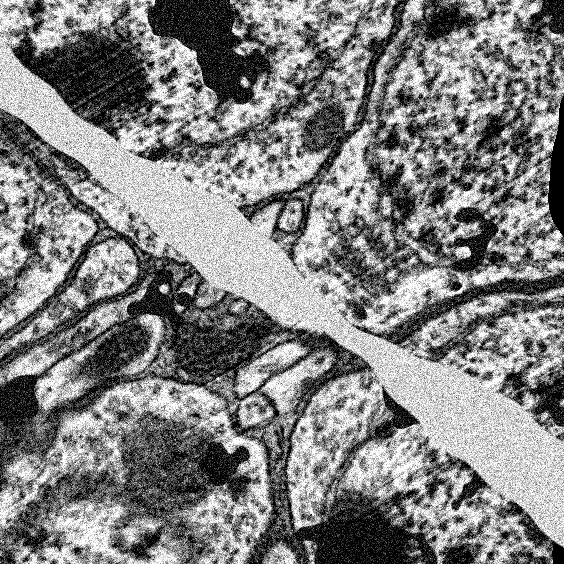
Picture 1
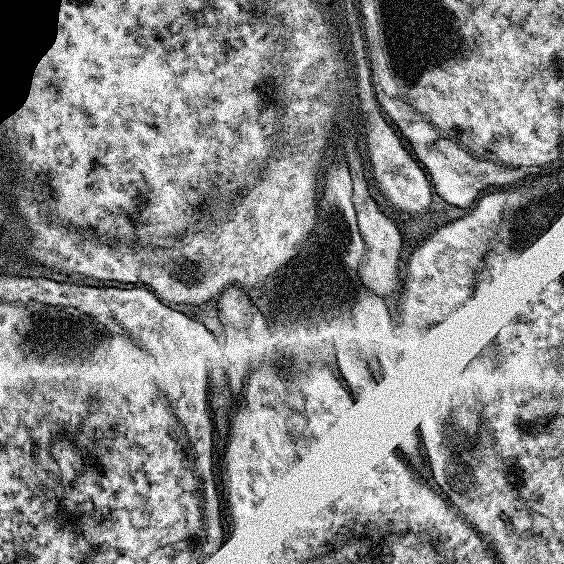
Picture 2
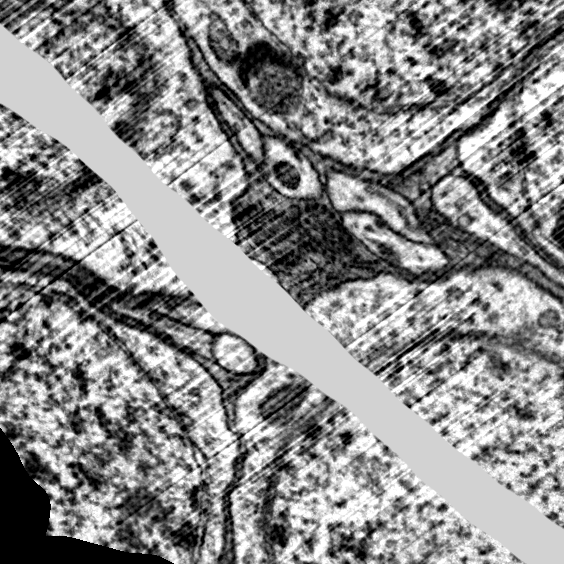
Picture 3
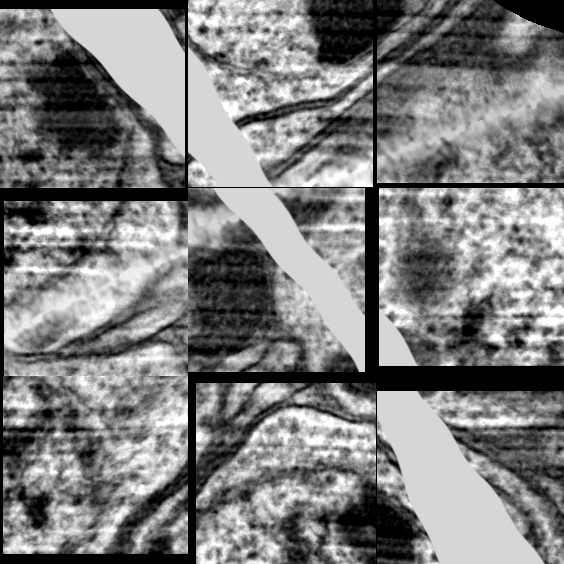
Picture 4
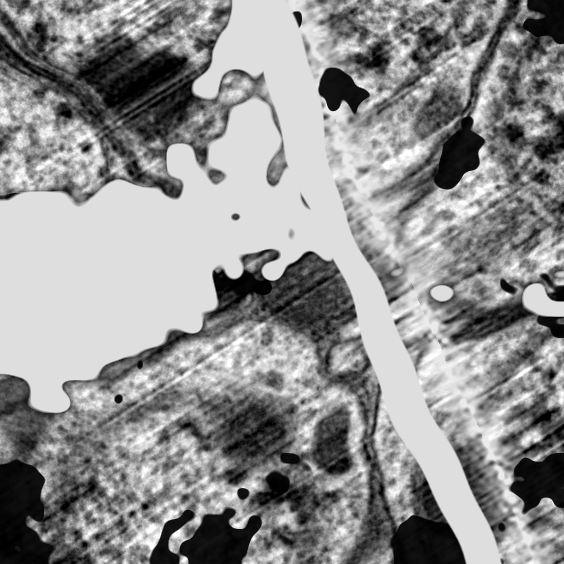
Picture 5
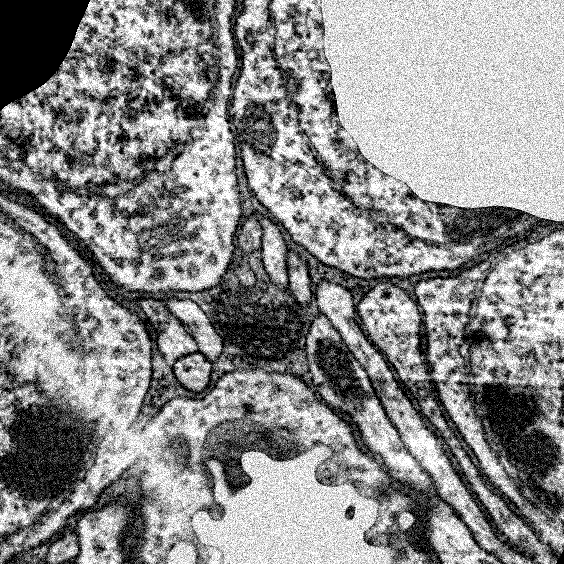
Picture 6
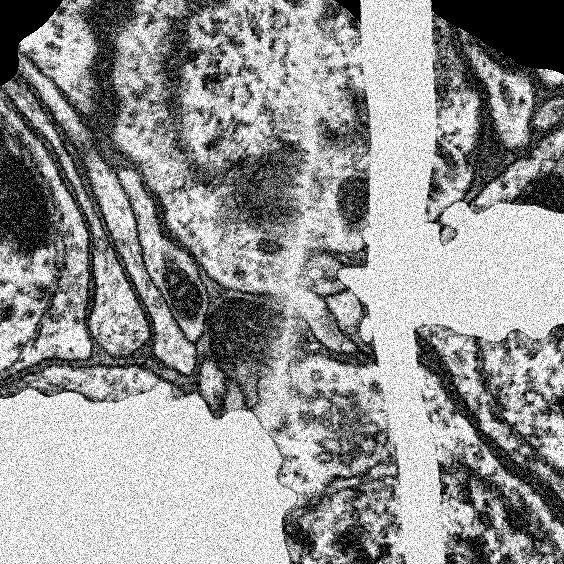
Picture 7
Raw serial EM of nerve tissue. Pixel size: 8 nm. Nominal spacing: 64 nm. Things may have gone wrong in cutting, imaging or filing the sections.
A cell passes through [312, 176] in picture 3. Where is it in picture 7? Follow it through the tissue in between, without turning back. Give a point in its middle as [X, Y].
[211, 383]

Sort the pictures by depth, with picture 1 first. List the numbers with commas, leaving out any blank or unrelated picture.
1, 6, 7, 5, 4, 2, 3

